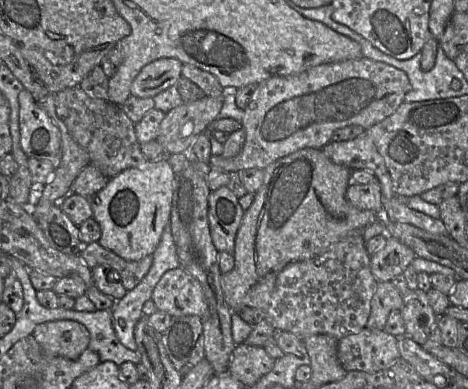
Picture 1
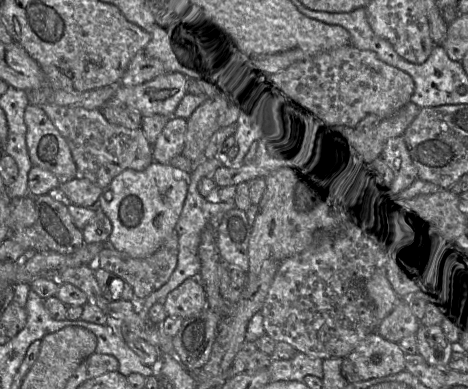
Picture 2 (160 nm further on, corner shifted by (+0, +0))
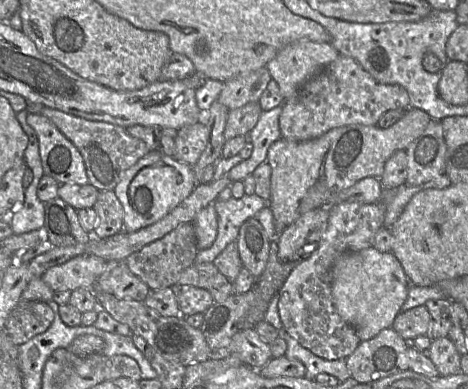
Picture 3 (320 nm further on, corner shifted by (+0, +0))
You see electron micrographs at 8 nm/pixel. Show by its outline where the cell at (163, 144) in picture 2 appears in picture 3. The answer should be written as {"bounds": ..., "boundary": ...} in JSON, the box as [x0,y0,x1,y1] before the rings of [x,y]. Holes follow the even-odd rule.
{"bounds":[174,123,210,167],"boundary":[[[204,123],[180,128],[175,138],[174,158],[193,167],[205,151],[209,138],[210,130]]]}

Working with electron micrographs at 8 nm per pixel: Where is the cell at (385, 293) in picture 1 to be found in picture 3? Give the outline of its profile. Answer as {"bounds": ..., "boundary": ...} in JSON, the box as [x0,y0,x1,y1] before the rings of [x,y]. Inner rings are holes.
{"bounds":[391,305,432,343],"boundary":[[[423,305],[401,311],[391,328],[410,343],[419,336],[428,335],[432,321],[428,309]]]}

